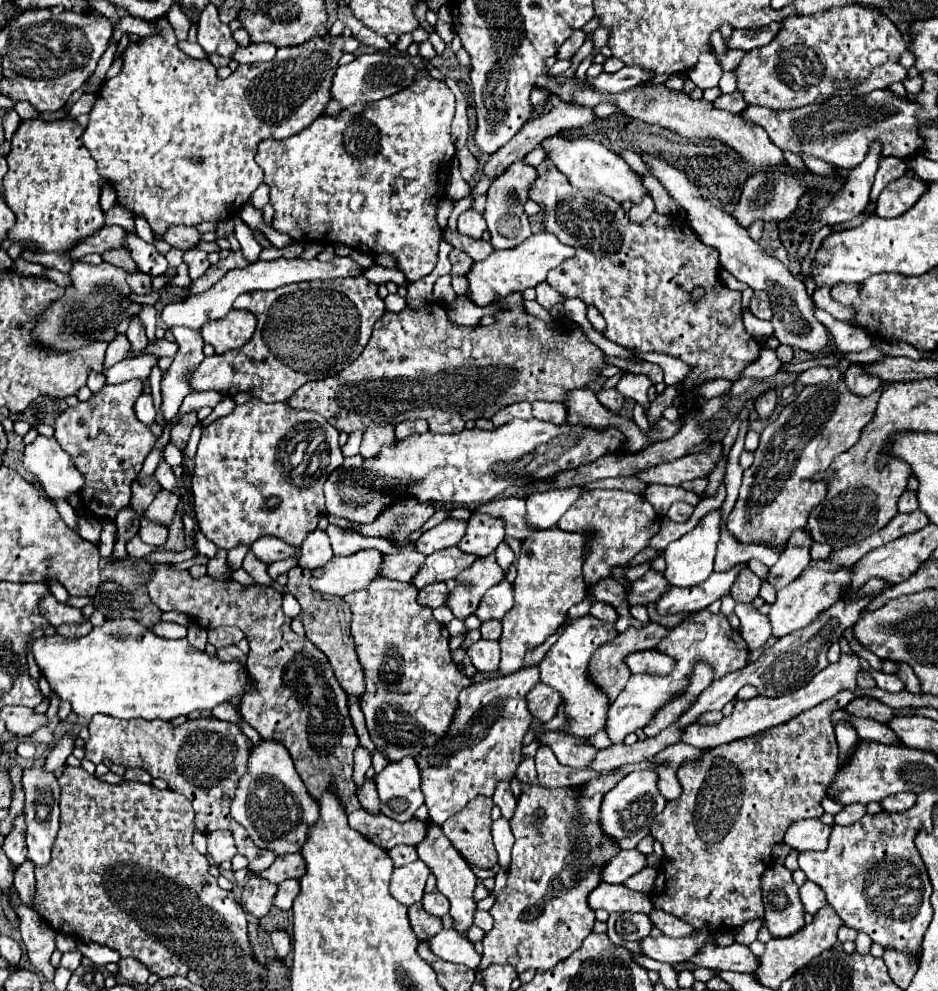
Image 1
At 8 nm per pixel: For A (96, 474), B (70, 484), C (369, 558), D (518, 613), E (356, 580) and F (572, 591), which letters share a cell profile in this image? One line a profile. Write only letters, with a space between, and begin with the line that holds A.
A
B
C E
D F

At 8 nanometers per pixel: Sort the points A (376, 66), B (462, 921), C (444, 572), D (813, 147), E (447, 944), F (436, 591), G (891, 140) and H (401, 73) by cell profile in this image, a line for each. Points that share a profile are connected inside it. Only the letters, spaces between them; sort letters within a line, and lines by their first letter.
A H
B
C
D G
E
F

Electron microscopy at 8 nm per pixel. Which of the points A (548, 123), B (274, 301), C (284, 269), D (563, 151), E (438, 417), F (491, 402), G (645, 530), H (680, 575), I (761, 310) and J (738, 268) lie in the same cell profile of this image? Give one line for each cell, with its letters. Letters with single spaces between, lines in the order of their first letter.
A
B
C
D
E F
G
H
I
J

